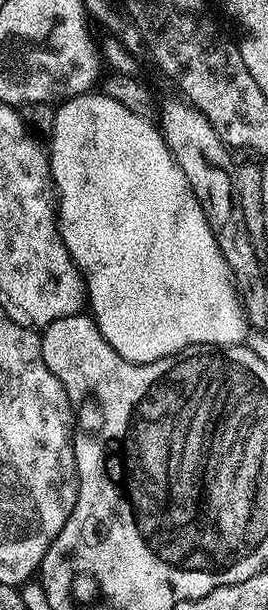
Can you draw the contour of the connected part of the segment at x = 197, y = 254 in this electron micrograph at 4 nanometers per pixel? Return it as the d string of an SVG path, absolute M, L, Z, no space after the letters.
M88 91L82 93L80 97L68 97L66 101L58 106L59 109L55 113L55 126L51 129L51 145L49 144L49 160L51 162L51 179L53 188L57 194L57 220L59 223L59 234L65 243L65 247L69 251L69 255L73 259L73 263L79 269L79 274L83 277L83 287L85 290L85 301L89 306L90 316L94 317L95 325L101 331L101 335L109 343L109 347L113 347L113 351L117 351L117 355L121 355L121 359L131 361L134 365L144 365L145 363L153 363L157 359L165 359L166 357L174 357L182 354L184 349L192 347L226 347L228 345L241 345L247 340L249 326L247 316L243 313L243 308L239 302L239 296L235 290L235 284L231 278L232 266L225 263L225 255L221 255L221 247L217 247L217 239L213 239L213 231L209 231L209 223L205 219L205 211L201 207L199 200L193 195L193 191L189 187L189 183L185 179L185 175L181 171L181 167L177 167L177 163L173 159L173 155L169 151L167 144L163 142L163 135L158 128L148 118L141 115L133 115L133 111L128 111L126 107L121 107L121 103L109 99L101 91Z

